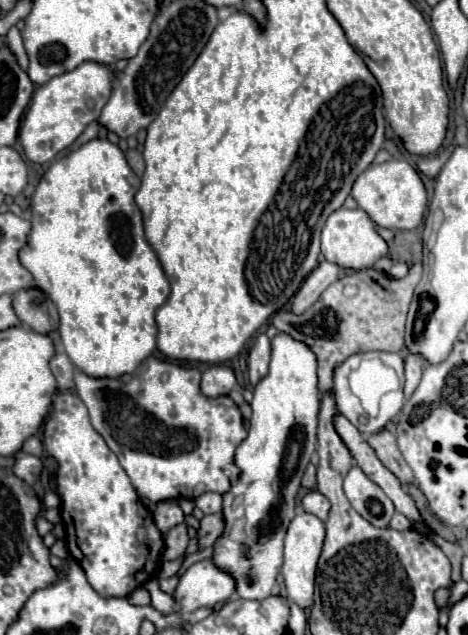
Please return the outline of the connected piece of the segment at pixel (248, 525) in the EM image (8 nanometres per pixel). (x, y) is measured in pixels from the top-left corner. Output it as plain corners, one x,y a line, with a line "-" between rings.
277,334
271,342
273,354
271,354
271,366
269,374
255,386
253,392
253,416
249,426
249,436
237,446
235,450
235,468
239,470
237,476
227,472
231,478
229,492
223,494
223,520
225,530
213,544
213,564
233,576
235,590
241,598
251,600
263,600
271,596
277,574
283,564
283,538
285,532
295,518
295,502
297,492
301,488
303,472
311,460
311,454
315,452
317,444
317,412
319,412
319,390
317,390
317,364
315,354
307,348
307,344
291,340
287,334

